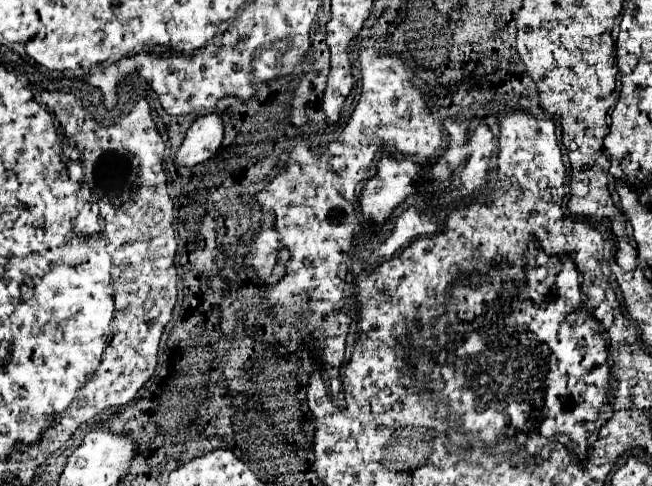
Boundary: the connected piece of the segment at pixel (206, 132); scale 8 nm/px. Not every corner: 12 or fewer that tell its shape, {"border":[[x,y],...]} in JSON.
{"border":[[218,115],[188,129],[174,165],[194,167],[214,155],[224,137]]}

